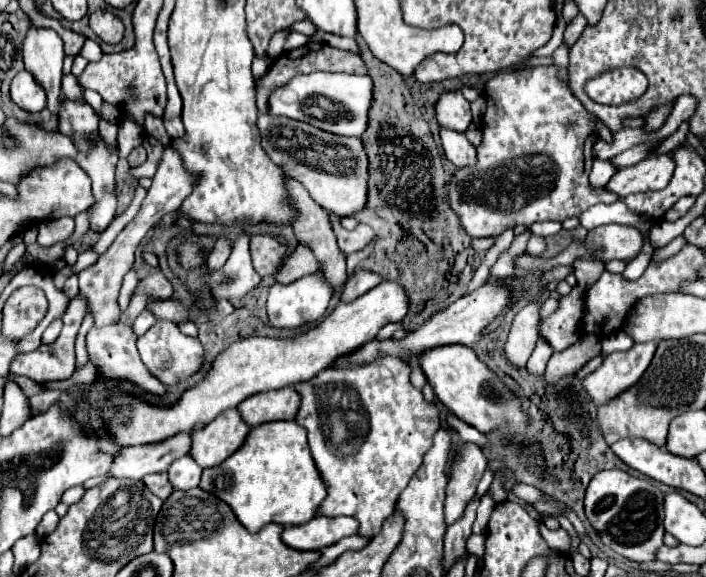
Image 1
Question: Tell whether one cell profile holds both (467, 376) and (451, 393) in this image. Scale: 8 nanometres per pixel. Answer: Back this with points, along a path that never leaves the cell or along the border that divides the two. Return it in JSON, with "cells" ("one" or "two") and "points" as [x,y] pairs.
{"cells":"one","points":[[458,385]]}

